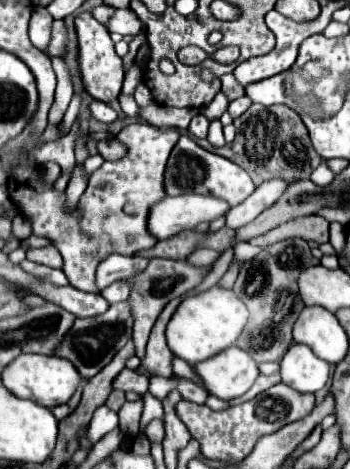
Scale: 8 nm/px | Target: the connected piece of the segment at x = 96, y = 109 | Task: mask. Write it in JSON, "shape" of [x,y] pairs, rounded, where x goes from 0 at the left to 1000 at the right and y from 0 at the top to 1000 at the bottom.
{"shape":[[[266,213],[260,217],[260,226],[254,226],[254,235],[260,235],[260,247],[271,247],[277,256],[289,256],[289,260],[323,260],[329,256],[329,247],[334,247],[334,239],[311,226],[311,222],[300,222],[300,217],[277,217],[277,213]]]}

